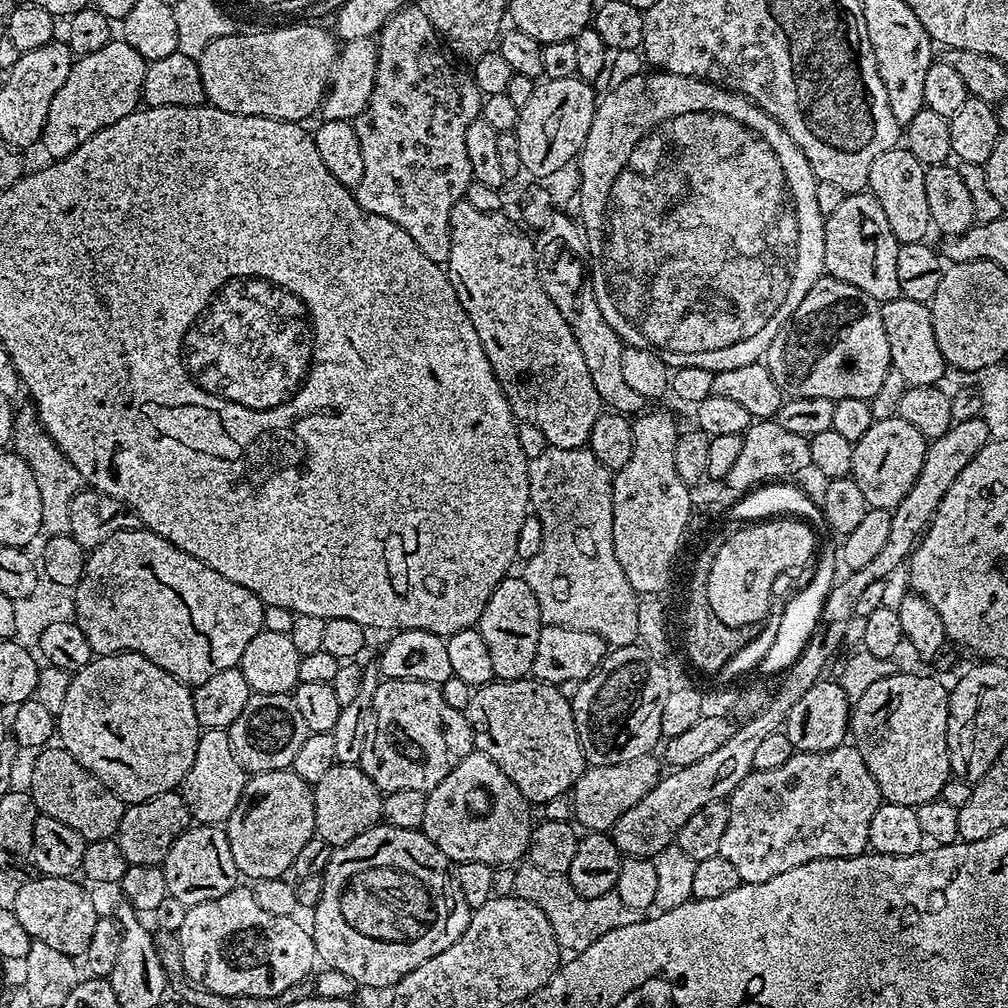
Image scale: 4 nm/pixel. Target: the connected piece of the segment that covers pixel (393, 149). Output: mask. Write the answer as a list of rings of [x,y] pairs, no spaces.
[[[420,6],[394,13],[380,29],[374,90],[366,110],[354,121],[364,167],[362,182],[354,195],[367,212],[390,218],[390,222],[402,226],[430,262],[443,265],[449,254],[450,210],[464,199],[465,190],[473,182],[470,158],[466,154],[466,130],[479,117],[482,93],[471,75],[456,73],[455,66],[440,53],[440,48],[442,41],[436,35],[436,27]]]

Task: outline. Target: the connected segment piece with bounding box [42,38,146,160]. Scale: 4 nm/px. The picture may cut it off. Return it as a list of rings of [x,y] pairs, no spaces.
[[[113,38],[106,46],[102,46],[102,50],[94,50],[94,54],[79,57],[73,63],[62,90],[54,94],[54,102],[50,102],[50,110],[46,114],[42,145],[44,144],[45,150],[49,152],[49,157],[52,160],[60,160],[69,156],[71,152],[78,150],[78,146],[82,146],[82,142],[86,142],[86,138],[118,122],[118,118],[126,118],[126,114],[135,112],[142,100],[145,67],[146,61],[142,54],[138,54],[138,50],[134,50],[134,46],[130,46],[123,38]]]

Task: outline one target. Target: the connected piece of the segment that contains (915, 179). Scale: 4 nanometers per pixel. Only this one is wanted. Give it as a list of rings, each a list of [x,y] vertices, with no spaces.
[[[897,146],[886,150],[886,154],[878,154],[870,166],[870,178],[868,188],[872,197],[882,206],[886,214],[886,222],[890,222],[890,230],[894,230],[896,243],[918,244],[925,239],[930,232],[932,219],[930,218],[930,206],[926,202],[926,178],[924,177],[925,165],[910,154],[907,147]]]

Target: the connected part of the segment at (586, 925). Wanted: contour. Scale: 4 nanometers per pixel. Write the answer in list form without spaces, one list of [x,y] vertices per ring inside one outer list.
[[[527,862],[521,863],[515,871],[515,895],[538,906],[538,910],[546,914],[561,949],[568,951],[569,948],[569,953],[586,950],[586,946],[590,946],[590,942],[598,942],[602,934],[610,934],[610,930],[618,930],[618,926],[630,926],[638,918],[637,912],[626,906],[622,898],[616,896],[615,891],[598,898],[582,898],[564,876],[546,874],[546,870],[538,870],[538,866]]]

